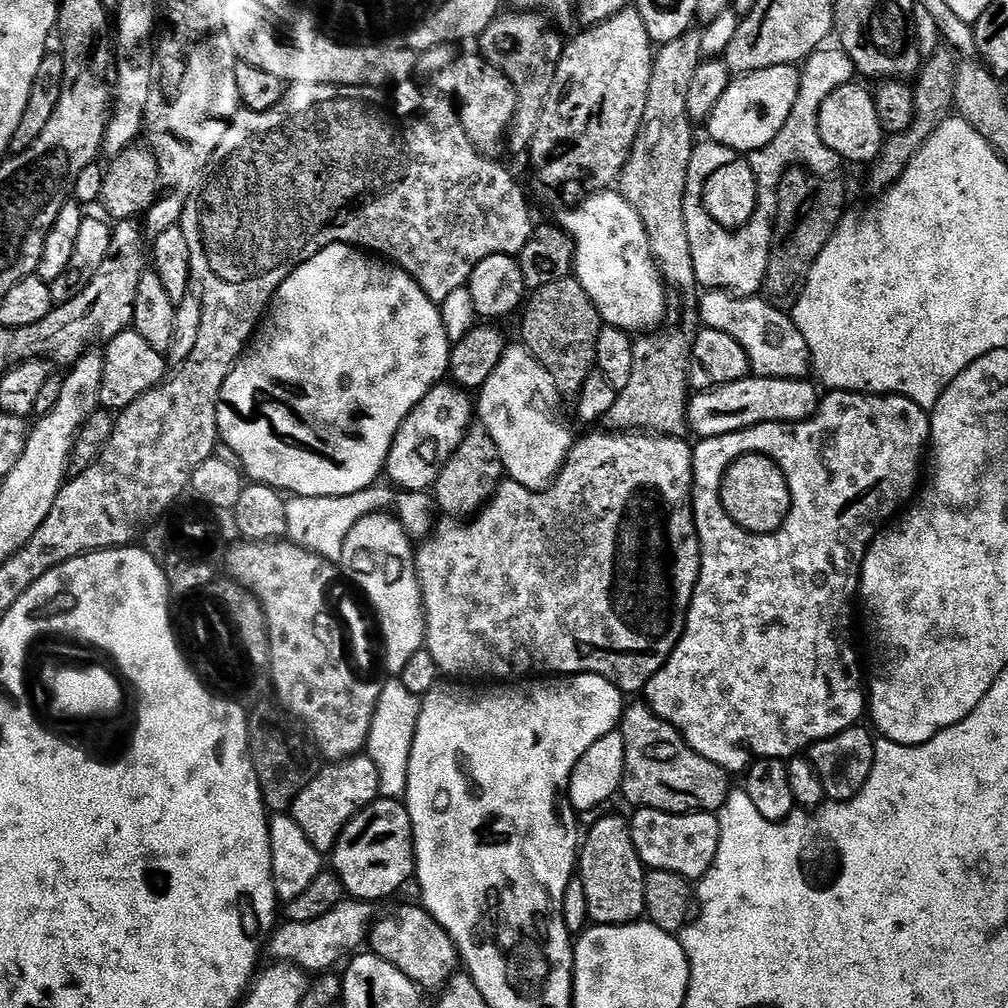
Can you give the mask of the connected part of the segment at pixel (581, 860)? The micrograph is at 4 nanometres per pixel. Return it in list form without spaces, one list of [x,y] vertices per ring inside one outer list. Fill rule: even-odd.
[[[604,816],[583,837],[578,853],[578,888],[584,891],[584,904],[593,925],[635,924],[645,915],[647,904],[646,869],[634,846],[632,826],[620,816]]]

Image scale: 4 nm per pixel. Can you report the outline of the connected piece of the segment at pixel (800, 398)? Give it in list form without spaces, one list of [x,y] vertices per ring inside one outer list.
[[[749,374],[744,379],[729,384],[708,386],[705,392],[700,392],[697,396],[695,393],[686,405],[686,424],[696,438],[705,440],[722,434],[741,432],[759,424],[793,424],[799,420],[807,420],[815,414],[822,399],[821,393],[816,393],[815,387],[817,385],[808,378],[783,380]]]

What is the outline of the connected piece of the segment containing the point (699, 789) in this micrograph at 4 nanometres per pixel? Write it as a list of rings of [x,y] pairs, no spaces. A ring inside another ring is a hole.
[[[629,703],[622,717],[622,733],[626,742],[626,766],[624,767],[624,782],[622,796],[633,805],[633,809],[649,808],[663,812],[710,812],[719,813],[728,801],[730,791],[730,774],[722,766],[702,758],[692,749],[679,730],[672,724],[667,724],[658,713],[652,711],[647,703]]]

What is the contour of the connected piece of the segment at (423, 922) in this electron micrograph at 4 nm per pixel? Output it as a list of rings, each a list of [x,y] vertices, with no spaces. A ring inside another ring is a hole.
[[[419,903],[404,904],[379,920],[380,917],[370,928],[371,951],[402,970],[402,974],[406,974],[406,978],[413,980],[421,989],[443,985],[457,971],[456,943]]]

